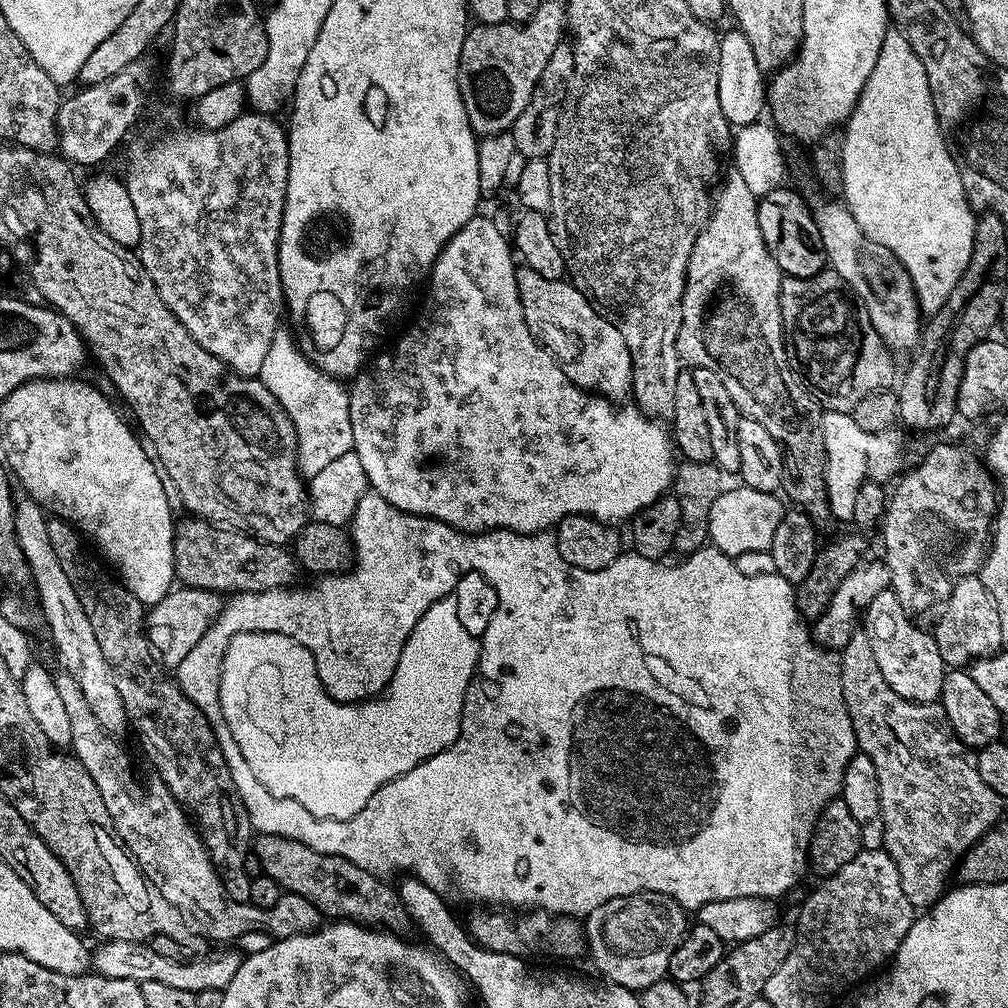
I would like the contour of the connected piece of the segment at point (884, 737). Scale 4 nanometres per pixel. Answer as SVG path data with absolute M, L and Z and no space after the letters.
M857 630L853 632L852 637L848 639L847 646L839 653L838 659L840 661L842 698L848 711L848 722L854 726L856 747L859 751L868 755L870 762L874 762L874 770L878 770L878 790L880 791L882 822L884 823L883 850L888 852L894 860L894 865L896 865L898 873L901 875L902 889L906 893L906 897L910 898L910 902L914 908L916 910L927 910L944 895L946 889L949 887L948 879L950 881L953 879L956 866L960 862L960 857L973 848L993 826L1000 823L1002 817L1005 815L1005 797L999 796L997 792L990 790L990 786L986 786L986 782L982 782L982 774L978 774L978 770L976 769L976 757L970 751L968 745L962 743L956 737L956 731L948 724L943 704L939 702L935 704L915 704L912 700L902 698L898 694L894 694L894 690L890 690L886 678L882 678L882 670L878 670L878 658L874 658L874 646L870 642L867 631Z

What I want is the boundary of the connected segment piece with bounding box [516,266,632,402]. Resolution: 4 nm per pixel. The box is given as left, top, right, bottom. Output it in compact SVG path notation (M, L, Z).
M527 266L516 269L522 314L530 334L579 388L591 390L606 400L620 402L632 390L632 359L626 338L567 279L550 281Z

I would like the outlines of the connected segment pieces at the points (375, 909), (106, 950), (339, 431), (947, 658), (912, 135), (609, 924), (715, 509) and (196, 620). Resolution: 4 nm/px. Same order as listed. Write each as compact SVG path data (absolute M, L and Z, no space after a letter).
M257 835L254 840L254 860L261 864L263 875L274 878L285 893L293 892L296 898L310 902L325 917L340 922L365 926L379 926L383 931L404 934L410 928L408 911L402 906L402 898L381 877L362 866L354 866L346 858L338 858L335 852L310 850L302 842L281 836Z
M110 940L101 945L90 960L91 967L99 975L134 980L139 985L146 982L163 982L166 986L175 986L177 990L194 990L195 992L223 990L232 981L234 974L238 974L238 966L242 959L241 953L233 950L233 952L212 952L201 960L195 960L195 958L175 960L155 952L151 943L139 940Z
M281 324L274 332L274 339L270 342L269 353L262 361L262 368L259 370L259 379L266 390L273 394L275 400L286 410L296 434L296 458L297 468L303 479L309 480L325 469L329 463L352 451L353 426L350 423L349 410L349 389L337 377L326 375L319 367L304 355L295 335L292 336L291 327Z
M979 575L961 576L955 581L951 592L947 593L944 613L934 627L936 645L942 654L945 665L960 670L971 665L973 661L985 656L993 656L1001 651L1005 643L1002 638L1002 622L998 618L998 606L986 590Z
M889 30L884 35L878 62L874 62L874 70L870 70L870 78L866 78L866 86L843 131L843 199L863 232L872 241L892 250L903 262L921 309L928 314L936 312L969 264L976 214L966 198L959 163L954 159L940 119L936 117L928 75L903 31Z
M656 892L626 894L591 909L586 916L586 952L605 981L635 992L663 979L670 958L690 927L683 903L665 899Z
M743 486L725 487L718 502L714 502L710 509L708 538L711 547L729 558L752 556L755 552L771 553L774 534L778 534L778 526L786 511L785 501L780 501L780 498L775 492L763 492Z
M173 587L172 591L162 598L162 602L151 605L146 612L146 635L152 643L152 650L156 653L165 669L175 670L198 646L198 642L217 619L222 611L221 593L210 590L198 590L197 588Z

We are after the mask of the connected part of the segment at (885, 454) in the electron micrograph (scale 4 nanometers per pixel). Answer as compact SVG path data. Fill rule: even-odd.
M839 410L825 411L820 417L818 431L824 442L824 489L828 491L828 511L833 517L851 521L859 488L868 481L887 482L892 475L895 477L901 471L904 440L896 430L862 430L852 415Z

